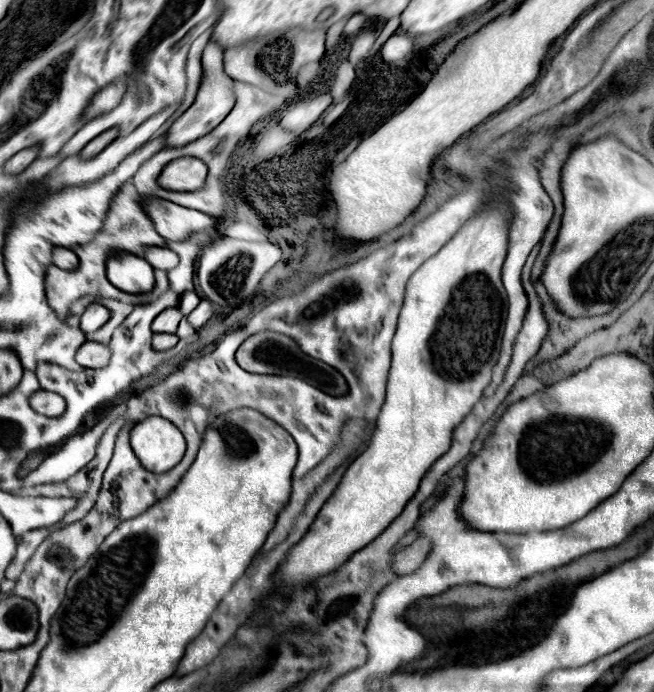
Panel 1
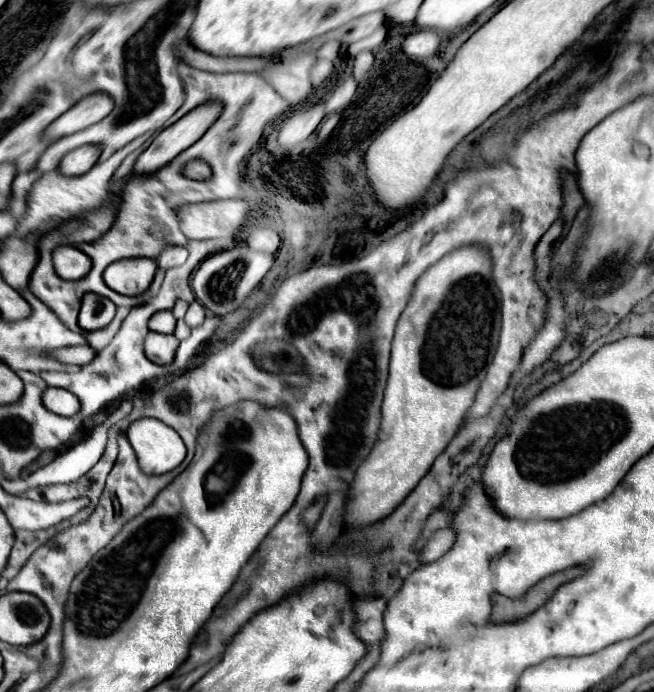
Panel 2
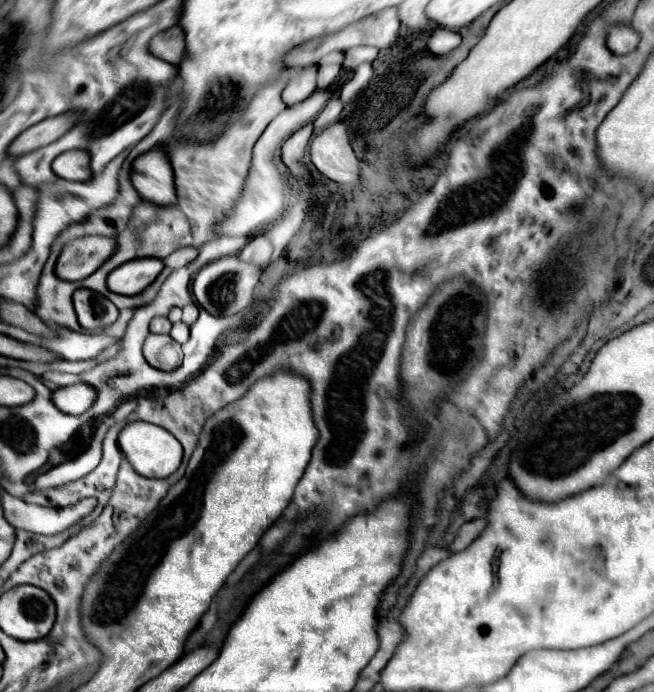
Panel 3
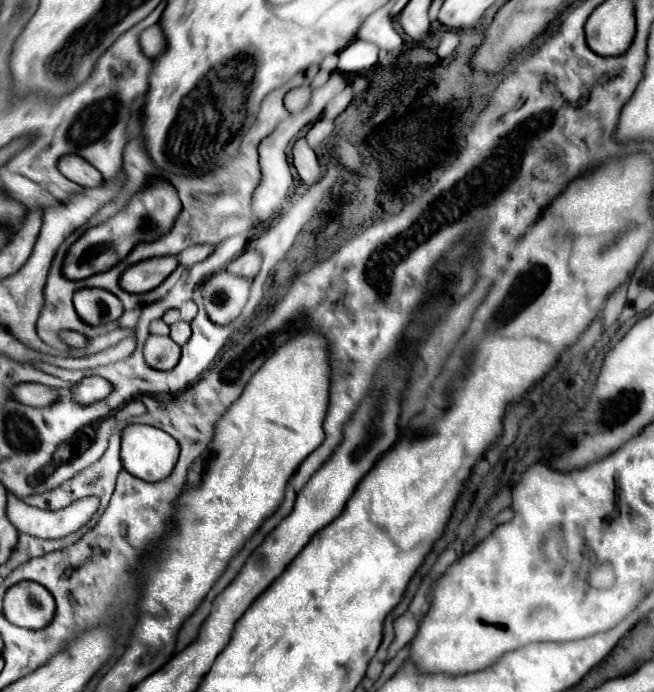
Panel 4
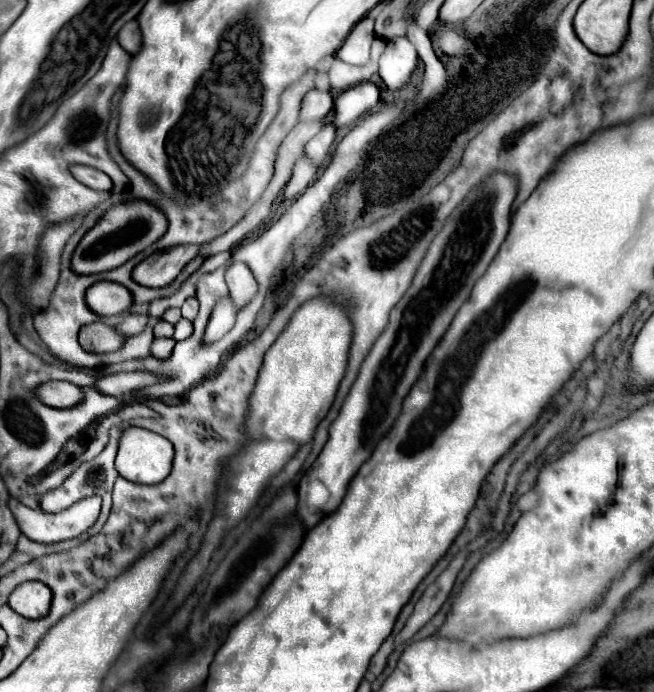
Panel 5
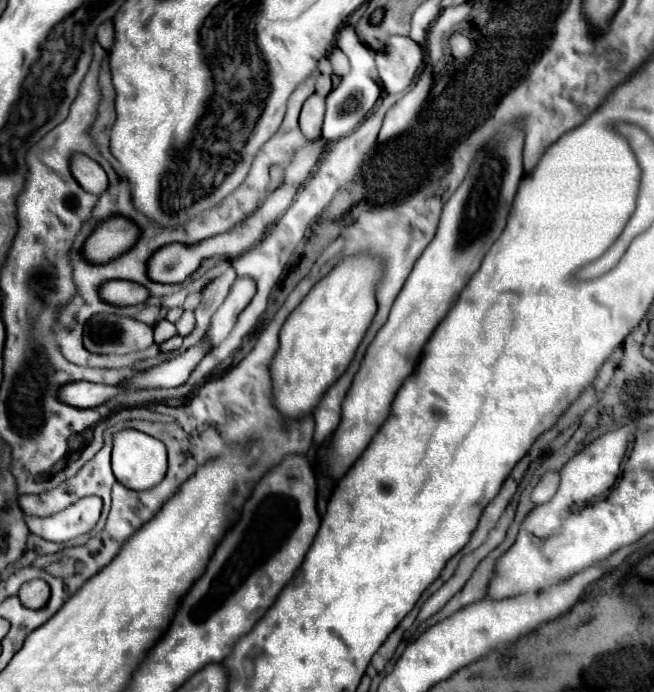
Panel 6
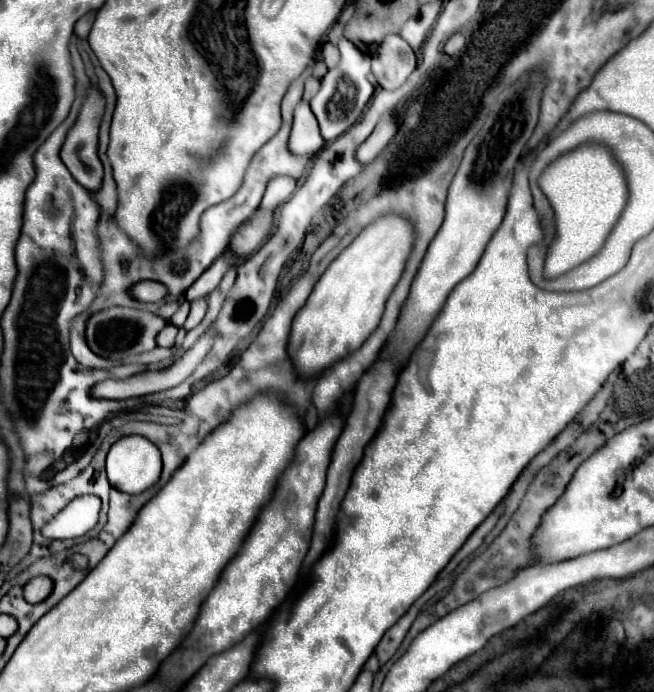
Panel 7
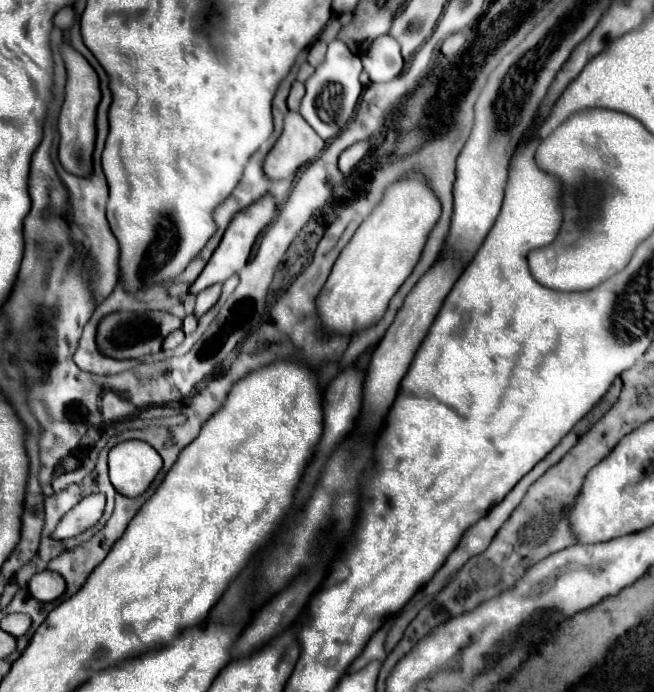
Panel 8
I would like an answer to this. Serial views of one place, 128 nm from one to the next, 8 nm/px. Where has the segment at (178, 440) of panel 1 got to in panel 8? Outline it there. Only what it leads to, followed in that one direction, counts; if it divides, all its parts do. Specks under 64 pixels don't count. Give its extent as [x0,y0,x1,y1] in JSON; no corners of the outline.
[108,440,162,496]

